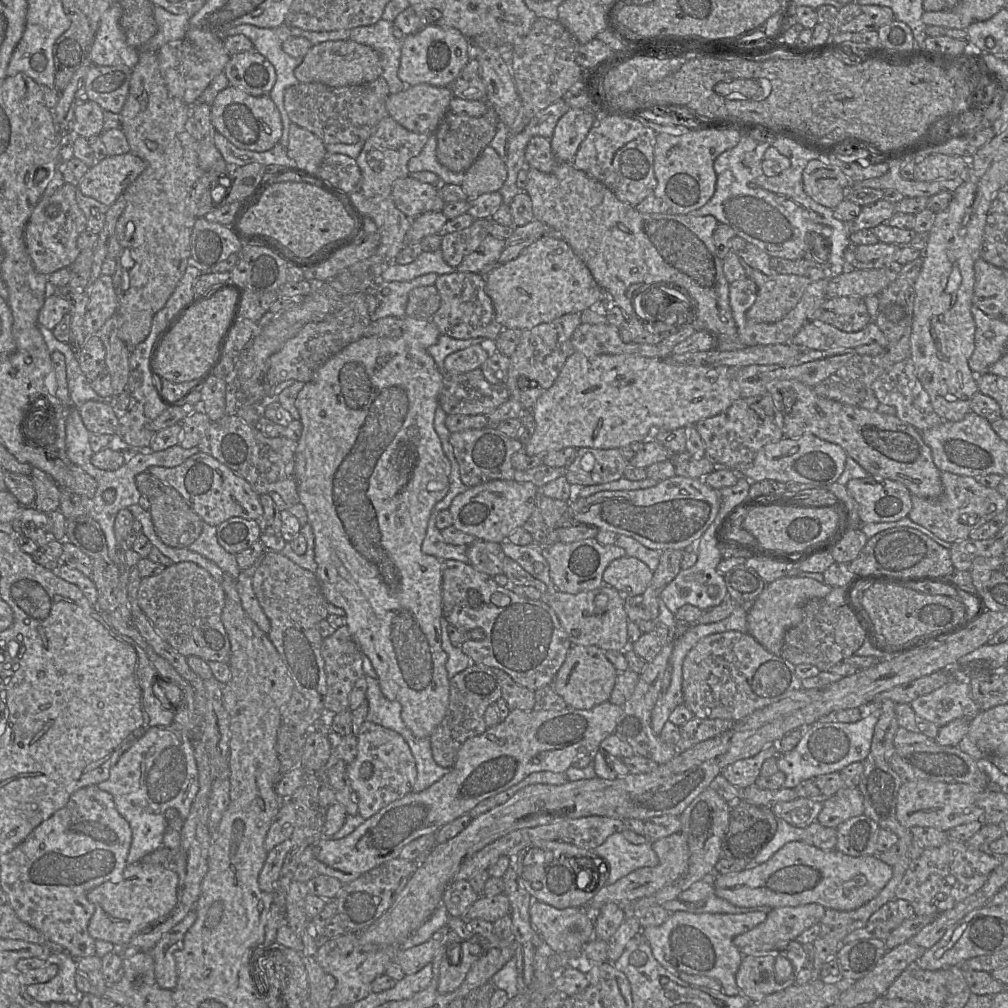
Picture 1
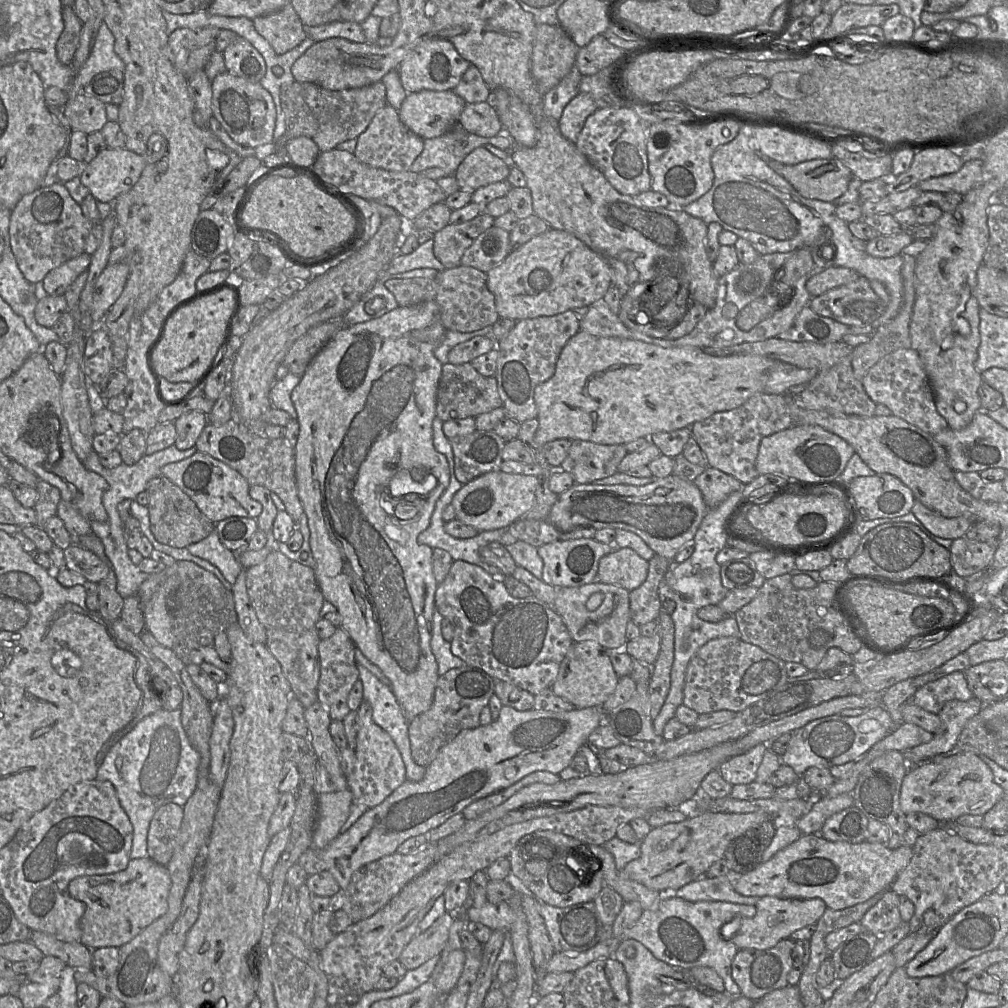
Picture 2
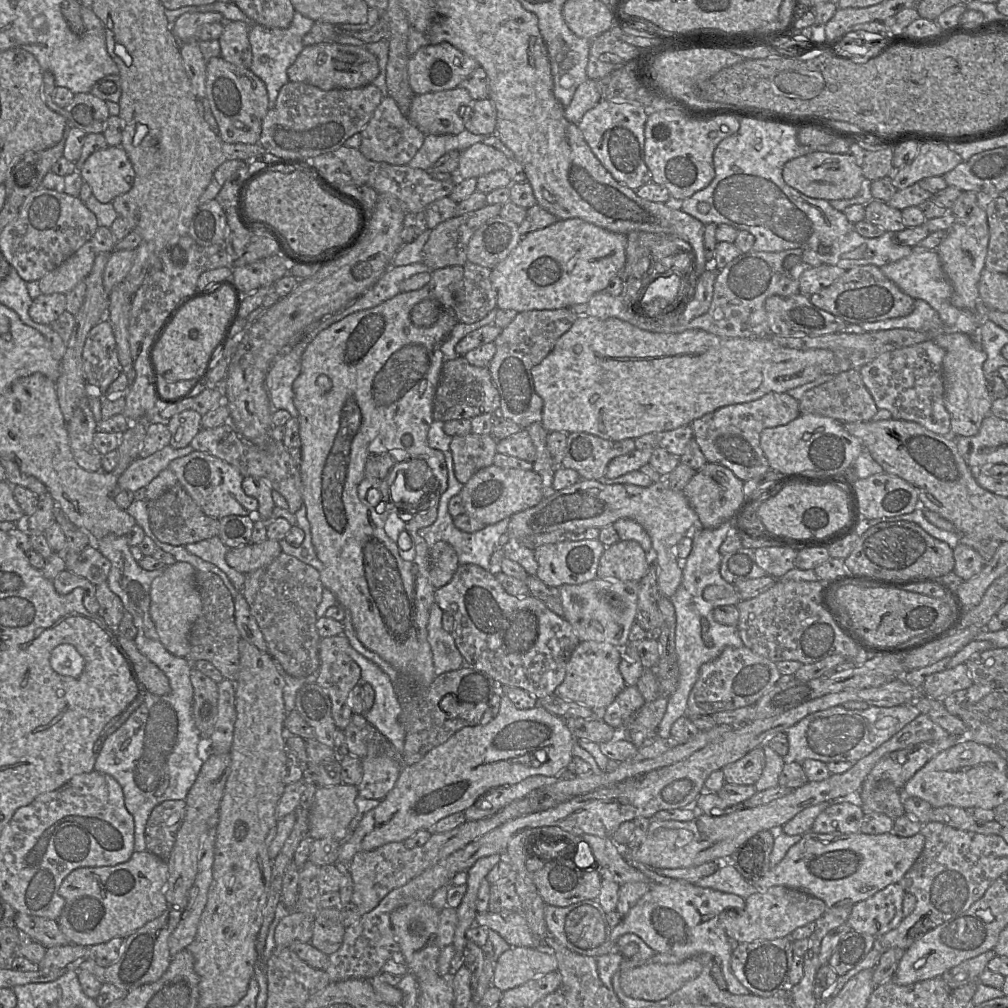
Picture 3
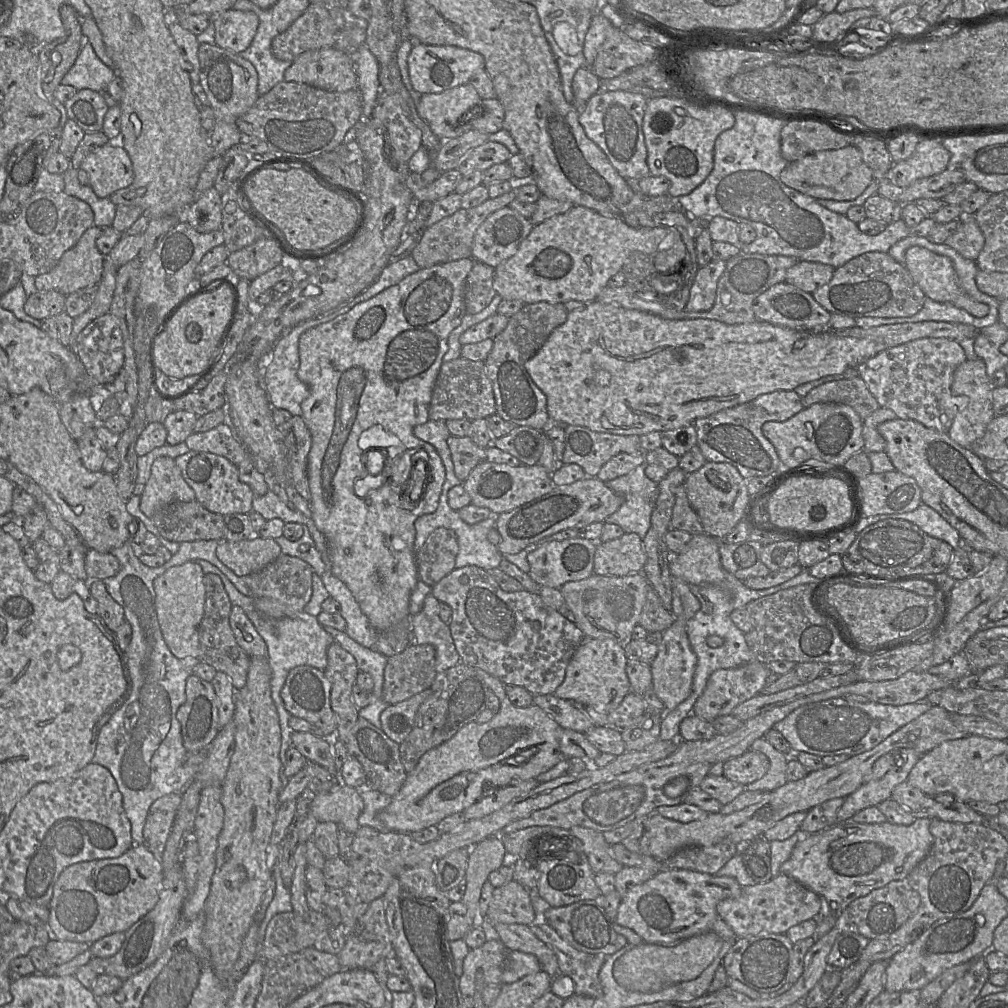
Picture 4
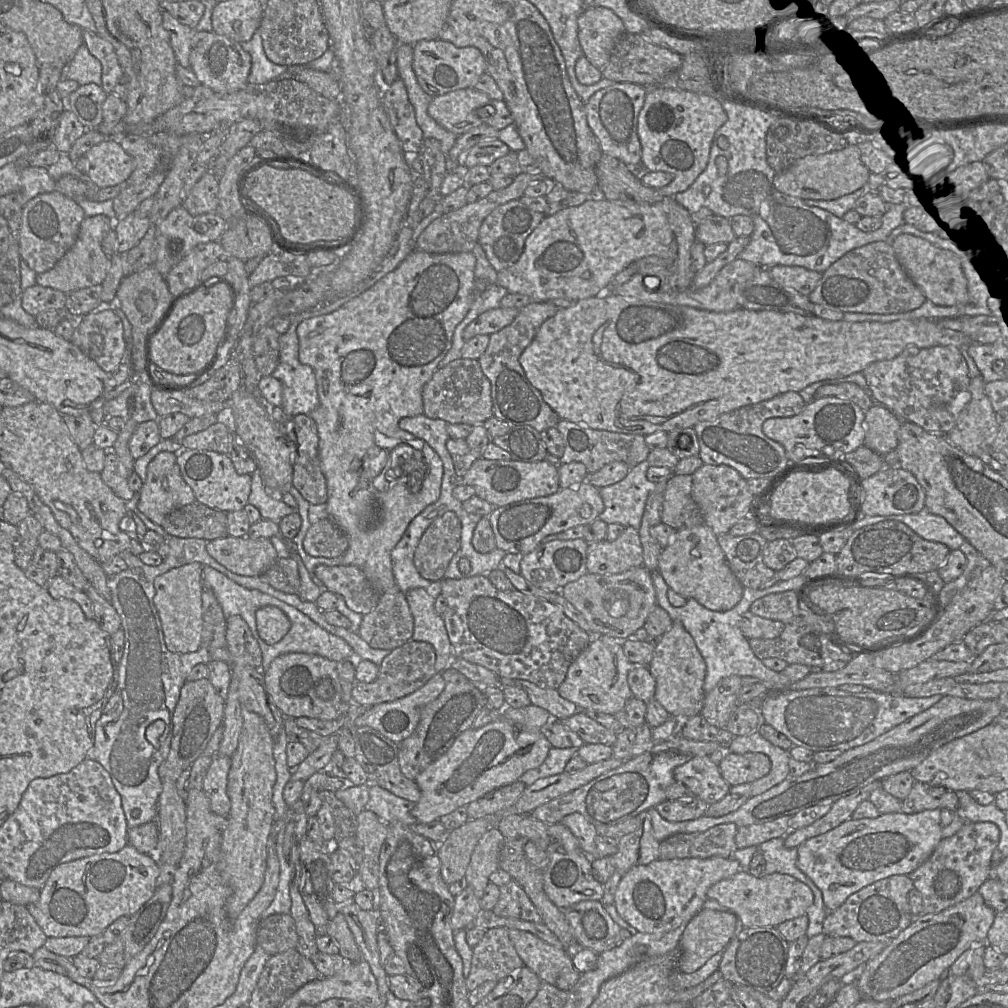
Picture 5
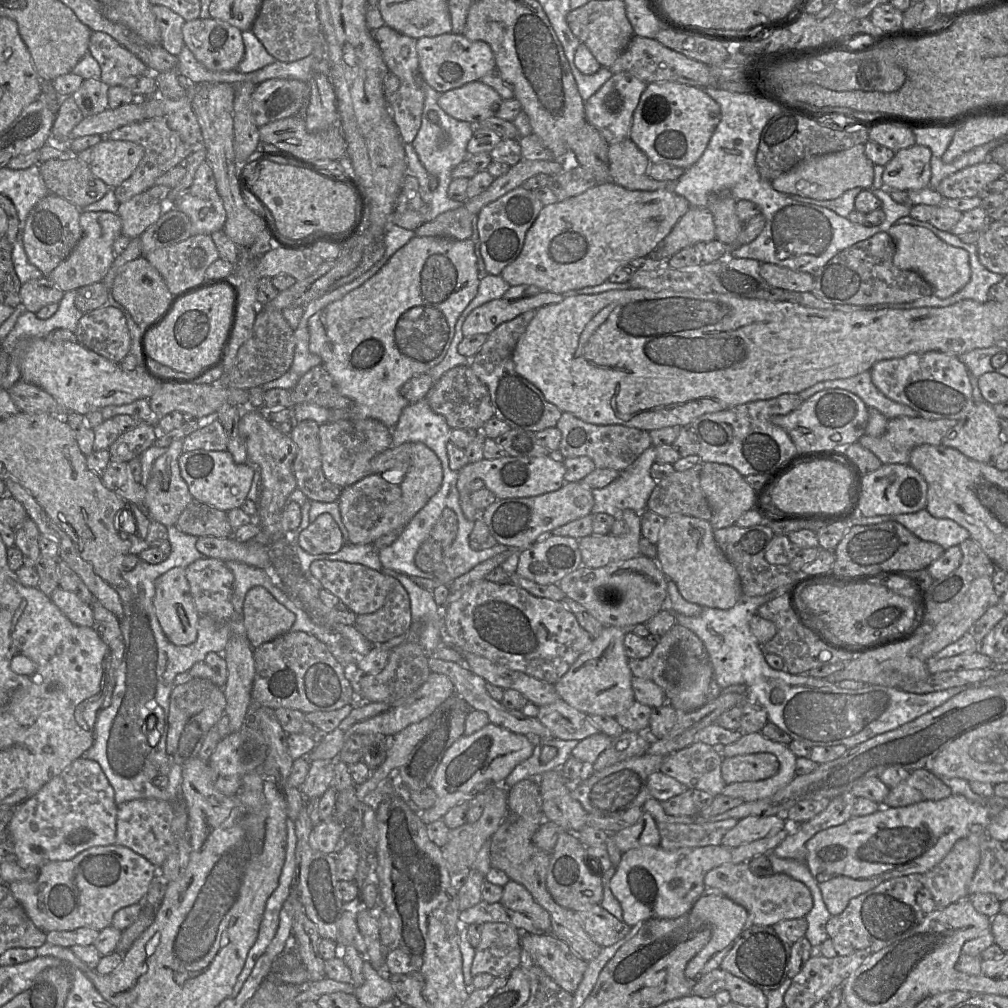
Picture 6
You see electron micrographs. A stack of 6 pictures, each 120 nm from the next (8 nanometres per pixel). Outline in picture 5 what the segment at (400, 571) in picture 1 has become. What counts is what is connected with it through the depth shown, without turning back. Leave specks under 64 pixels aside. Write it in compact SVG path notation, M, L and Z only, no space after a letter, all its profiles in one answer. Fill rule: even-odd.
M414 249L395 270L371 288L337 310L306 319L297 327L299 361L312 368L317 383L319 403L309 416L318 430L318 456L327 485L327 511L329 518L345 533L349 542L342 565L360 568L379 594L396 586L391 551L410 522L440 497L443 478L441 458L425 441L400 429L399 421L424 413L422 390L451 348L455 328L477 296L475 266L473 252L431 254ZM401 444L416 449L417 460L411 465L407 477L402 474L401 477L389 479L387 490L377 491L373 481L380 473L386 475L390 469L389 451ZM415 472L421 475L422 482L419 491L413 493L411 481L417 477ZM378 508L382 510L382 520L378 525L373 525L372 514Z

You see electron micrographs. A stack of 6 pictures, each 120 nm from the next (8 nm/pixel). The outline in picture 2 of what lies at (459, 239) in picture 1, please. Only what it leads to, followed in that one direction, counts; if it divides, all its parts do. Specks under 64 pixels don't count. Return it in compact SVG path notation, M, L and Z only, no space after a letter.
M483 211L472 220L448 224L434 233L434 256L445 269L458 267L461 265L461 258L465 250L480 234L494 225L494 220L494 217Z

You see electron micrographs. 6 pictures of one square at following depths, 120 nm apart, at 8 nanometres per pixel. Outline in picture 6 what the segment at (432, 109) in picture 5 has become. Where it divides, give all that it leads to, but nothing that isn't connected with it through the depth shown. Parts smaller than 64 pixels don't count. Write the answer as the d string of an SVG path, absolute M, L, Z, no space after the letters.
M473 81L441 93L438 105L449 116L477 125L494 116L502 100L492 87Z

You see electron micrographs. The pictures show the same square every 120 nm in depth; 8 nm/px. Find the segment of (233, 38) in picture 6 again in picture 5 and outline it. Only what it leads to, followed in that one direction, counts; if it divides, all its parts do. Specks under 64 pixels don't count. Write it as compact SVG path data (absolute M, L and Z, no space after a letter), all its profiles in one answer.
M196 31L192 37L190 66L200 84L220 94L228 94L245 88L251 70L251 56L240 43L214 31Z

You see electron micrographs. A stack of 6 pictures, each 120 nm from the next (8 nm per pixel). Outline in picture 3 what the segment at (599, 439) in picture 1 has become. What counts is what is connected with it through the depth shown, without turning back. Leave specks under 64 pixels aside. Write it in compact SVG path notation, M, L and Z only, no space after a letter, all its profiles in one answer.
M581 315L571 328L556 342L553 350L531 369L533 385L536 393L543 400L542 425L549 432L562 431L585 432L606 440L636 439L645 434L674 430L691 423L705 414L731 404L741 404L760 399L769 392L784 393L790 389L812 382L823 374L827 374L829 363L834 353L828 349L798 350L782 347L765 337L734 338L721 337L700 329L689 329L680 333L651 332L618 318L600 319L594 316Z

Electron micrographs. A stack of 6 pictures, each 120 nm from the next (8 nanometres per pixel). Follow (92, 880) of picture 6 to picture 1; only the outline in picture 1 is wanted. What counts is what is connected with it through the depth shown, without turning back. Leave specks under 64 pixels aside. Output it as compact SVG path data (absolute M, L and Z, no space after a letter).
M136 862L127 865L123 878L119 882L104 882L87 894L87 899L94 905L88 932L95 940L104 940L114 944L117 948L126 947L131 938L150 923L170 913L177 904L178 874L169 865L157 865Z

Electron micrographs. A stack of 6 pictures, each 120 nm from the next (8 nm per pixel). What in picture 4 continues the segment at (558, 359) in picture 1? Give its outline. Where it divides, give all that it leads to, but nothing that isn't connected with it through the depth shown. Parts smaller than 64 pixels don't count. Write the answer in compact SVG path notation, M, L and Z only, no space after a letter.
M525 304L509 318L507 327L493 339L493 347L484 365L493 386L496 414L505 421L542 431L550 425L547 398L531 379L525 362L541 349L553 330L566 321L568 313L564 304Z

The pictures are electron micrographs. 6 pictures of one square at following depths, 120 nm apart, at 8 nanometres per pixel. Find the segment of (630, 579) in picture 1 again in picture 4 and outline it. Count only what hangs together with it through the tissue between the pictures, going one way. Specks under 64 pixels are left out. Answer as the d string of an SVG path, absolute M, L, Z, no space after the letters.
M625 533L619 538L597 542L593 574L627 576L642 572L646 563L643 539L636 533Z

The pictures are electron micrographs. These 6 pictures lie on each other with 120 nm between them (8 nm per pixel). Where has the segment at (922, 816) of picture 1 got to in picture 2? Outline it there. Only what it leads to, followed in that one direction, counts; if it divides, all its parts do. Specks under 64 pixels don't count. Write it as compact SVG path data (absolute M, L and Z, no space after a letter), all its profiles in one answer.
M955 749L949 754L938 755L910 767L902 782L900 806L906 815L916 812L928 814L942 825L956 822L966 814L984 816L1005 794L1003 788L994 781L992 770L981 756Z

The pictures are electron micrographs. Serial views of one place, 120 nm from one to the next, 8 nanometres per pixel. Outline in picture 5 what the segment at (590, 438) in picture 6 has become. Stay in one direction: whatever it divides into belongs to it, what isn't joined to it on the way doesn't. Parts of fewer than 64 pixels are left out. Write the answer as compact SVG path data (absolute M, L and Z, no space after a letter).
M564 419L559 420L557 429L563 436L565 447L560 463L581 462L586 466L589 474L616 461L624 462L629 467L633 467L645 461L651 451L644 435L597 430Z

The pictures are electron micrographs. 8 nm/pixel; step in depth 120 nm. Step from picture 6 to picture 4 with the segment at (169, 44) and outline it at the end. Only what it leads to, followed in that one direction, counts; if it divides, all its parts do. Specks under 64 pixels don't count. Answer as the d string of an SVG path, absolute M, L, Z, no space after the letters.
M169 22L168 29L179 48L183 69L189 74L192 83L199 83L200 63L198 49L200 44L196 35L177 22Z

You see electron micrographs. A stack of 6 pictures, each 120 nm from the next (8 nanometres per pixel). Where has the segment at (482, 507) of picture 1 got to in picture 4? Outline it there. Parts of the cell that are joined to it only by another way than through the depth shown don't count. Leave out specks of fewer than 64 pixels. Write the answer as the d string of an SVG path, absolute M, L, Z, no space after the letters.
M479 463L462 483L471 503L488 508L493 515L508 512L549 493L553 488L551 474L541 465L510 466L505 463Z

